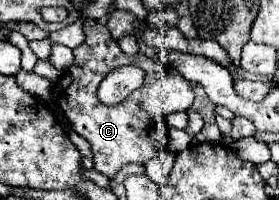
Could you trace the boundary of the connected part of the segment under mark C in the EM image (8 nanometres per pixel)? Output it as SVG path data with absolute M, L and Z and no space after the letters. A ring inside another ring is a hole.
M83 24L83 32L85 32L85 42L73 50L73 64L69 66L69 70L63 72L63 76L53 86L53 96L61 106L61 110L65 112L67 120L71 122L71 128L91 144L95 170L105 174L107 178L113 178L125 164L129 162L147 164L161 150L167 150L167 142L169 142L167 122L163 118L159 120L159 118L151 118L149 114L143 114L139 106L147 88L159 78L159 74L165 68L161 62L151 60L145 54L127 56L119 48L117 40L111 36L107 26L103 24L87 24L87 26ZM121 66L143 68L143 72L147 72L145 82L127 100L119 102L117 106L105 106L97 98L97 88L109 72Z

